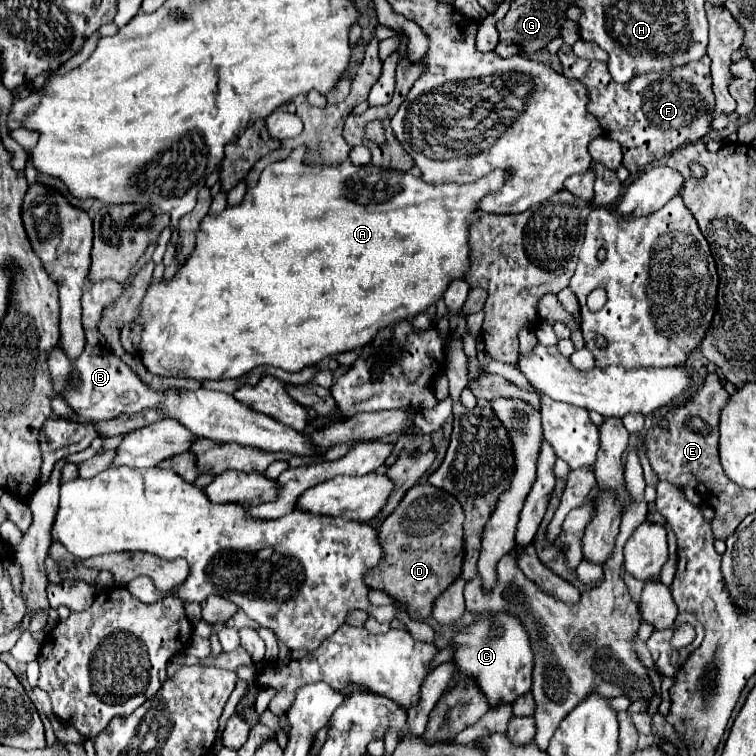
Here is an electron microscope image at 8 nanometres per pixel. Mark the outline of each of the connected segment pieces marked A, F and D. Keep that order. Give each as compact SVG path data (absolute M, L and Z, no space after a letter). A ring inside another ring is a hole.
M300 145L300 147L296 147L286 159L276 161L276 163L270 163L270 165L262 171L260 181L256 183L256 187L252 187L252 189L246 191L246 195L244 195L244 199L242 199L240 205L226 207L222 213L216 213L216 215L214 215L214 213L208 213L208 215L200 221L200 229L196 231L196 245L194 245L192 255L186 257L184 265L176 271L176 275L174 275L170 281L166 281L166 279L160 279L160 281L152 279L152 281L150 281L150 285L148 285L148 289L146 289L146 295L144 295L144 299L142 299L142 305L140 305L140 315L136 317L136 323L142 327L138 357L142 359L142 365L144 365L150 373L162 375L162 377L192 377L192 379L200 379L200 381L202 381L202 379L204 379L204 381L206 381L206 379L238 379L238 377L246 375L248 371L252 371L252 369L258 367L258 365L272 365L272 367L280 367L280 369L284 369L284 371L288 371L288 373L294 373L294 371L300 371L300 369L304 369L304 367L312 367L312 365L320 363L320 361L326 359L326 357L332 357L332 355L338 355L338 353L344 353L344 351L356 351L356 349L364 347L366 343L370 343L370 341L374 339L374 335L376 335L384 325L396 323L396 321L400 321L400 319L412 319L416 313L420 313L420 311L428 309L430 305L434 305L434 303L442 297L442 293L446 291L446 287L448 287L448 283L450 283L452 279L464 277L464 273L468 271L466 265L470 265L468 217L470 217L470 213L476 211L478 201L480 201L488 191L500 189L500 187L508 181L508 177L510 177L508 173L496 169L496 171L492 171L490 175L486 175L486 177L482 177L482 179L478 179L478 181L474 181L474 183L468 183L468 185L456 185L456 183L448 183L448 185L428 185L428 183L422 181L420 177L414 177L414 175L410 175L410 173L402 173L402 171L380 171L380 173L376 173L376 175L368 175L368 177L364 177L364 179L358 179L358 177L350 175L342 165L338 165L338 167L330 167L330 165L308 165L306 159L304 159L304 153L306 153L306 151L308 151L308 147L306 147L306 145ZM372 199L388 199L388 201L372 203ZM296 223L300 223L304 231L296 231Z
M562 45L558 57L562 63L562 75L580 81L588 89L588 111L598 119L604 135L620 143L624 155L622 163L632 175L640 173L654 159L662 159L710 131L714 93L708 57L670 67L662 73L638 75L626 85L612 81L604 63L576 57L570 45Z
M414 485L400 505L384 519L378 535L384 559L364 575L370 589L388 593L394 601L408 603L414 619L428 619L436 597L462 573L464 513L460 503L432 485Z

